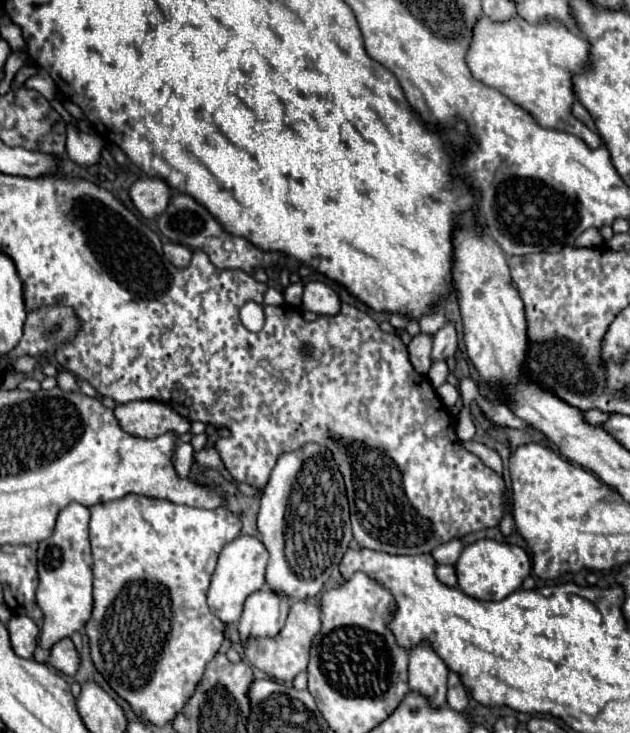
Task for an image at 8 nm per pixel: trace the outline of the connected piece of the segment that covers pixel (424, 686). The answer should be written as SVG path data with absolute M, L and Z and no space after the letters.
M422 643L410 649L408 685L412 691L424 695L430 707L446 705L446 679L448 679L448 667L432 651L430 645Z

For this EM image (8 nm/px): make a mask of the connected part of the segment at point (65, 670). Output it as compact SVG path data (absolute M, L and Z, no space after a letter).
M62 639L58 641L52 649L50 649L50 659L48 663L60 671L62 675L74 675L78 671L78 653L76 653L76 647L72 643L72 639Z

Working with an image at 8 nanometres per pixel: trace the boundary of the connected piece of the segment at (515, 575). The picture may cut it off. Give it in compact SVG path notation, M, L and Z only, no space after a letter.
M480 539L476 543L466 545L460 559L456 561L458 587L466 595L484 601L500 601L508 597L512 591L522 587L522 581L530 575L530 571L532 571L532 561L522 547L498 543L494 539Z

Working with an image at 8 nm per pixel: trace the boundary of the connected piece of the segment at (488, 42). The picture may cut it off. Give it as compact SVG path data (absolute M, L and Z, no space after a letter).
M482 17L476 23L466 61L478 81L512 99L528 111L540 127L568 131L580 137L590 149L598 149L602 145L600 135L592 133L570 111L576 99L572 91L572 73L580 73L588 67L588 51L588 41L582 35L568 31L558 21L530 25L522 17L506 23L492 23L488 17Z

